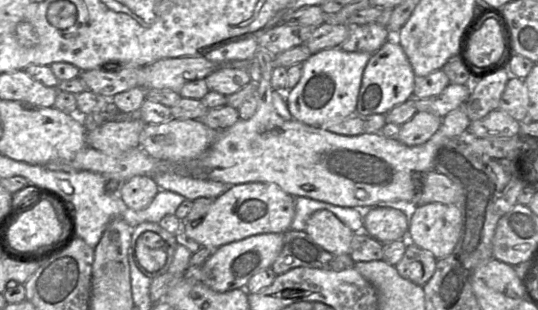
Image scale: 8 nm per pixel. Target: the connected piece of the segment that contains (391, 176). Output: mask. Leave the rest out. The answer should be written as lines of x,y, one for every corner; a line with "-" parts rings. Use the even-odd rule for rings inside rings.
258,48
254,56
262,74
257,88
258,108
255,114
248,120
239,119
219,132
212,145
195,159
160,160
141,147
120,155
107,155
86,146
70,162
45,167
96,172
106,179
116,179
123,183
134,176
154,178
164,173
228,185
274,183
293,197
308,197
341,207
376,207
383,204
410,206
416,193
421,190
422,175
434,170
434,159
439,147
448,139
468,130
470,125
465,104
462,104
443,118
439,129
427,142
407,146
398,139
386,138
381,133
345,136
294,120
285,121
272,103
274,57
263,48

